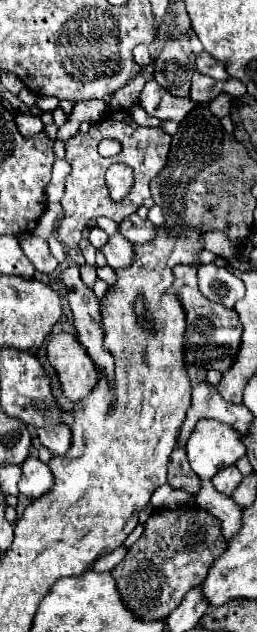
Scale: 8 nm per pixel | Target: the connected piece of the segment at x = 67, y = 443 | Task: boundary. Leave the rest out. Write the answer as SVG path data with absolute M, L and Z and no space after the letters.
M59 425L53 429L37 429L37 435L53 455L67 455L71 447L71 429L67 425Z

